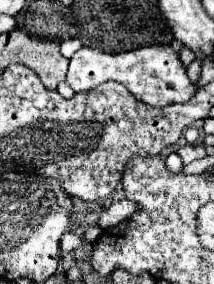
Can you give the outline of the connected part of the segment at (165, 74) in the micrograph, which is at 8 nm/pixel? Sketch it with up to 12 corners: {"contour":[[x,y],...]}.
{"contour":[[172,46],[120,54],[80,48],[66,82],[88,92],[120,82],[150,106],[194,94]]}

